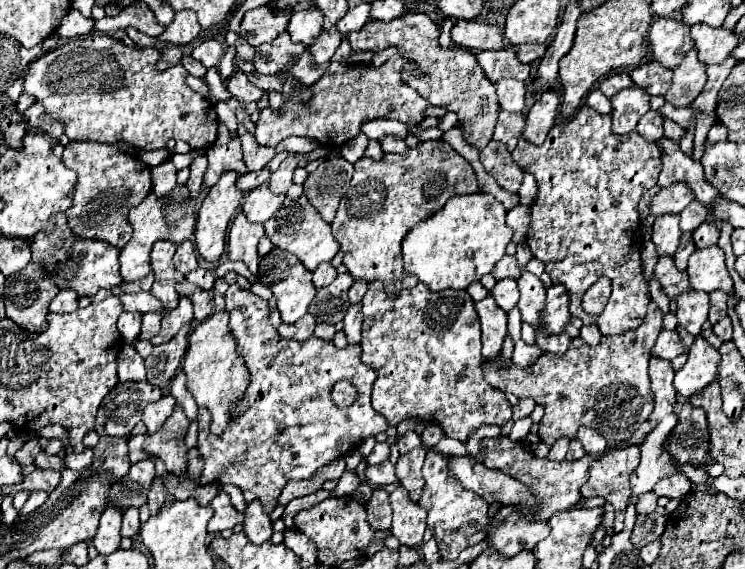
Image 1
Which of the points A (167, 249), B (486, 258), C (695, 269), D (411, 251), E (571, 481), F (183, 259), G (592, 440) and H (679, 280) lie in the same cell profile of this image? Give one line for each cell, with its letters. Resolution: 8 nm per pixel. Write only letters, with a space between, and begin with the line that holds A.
A
B D
C
E
F
G
H

